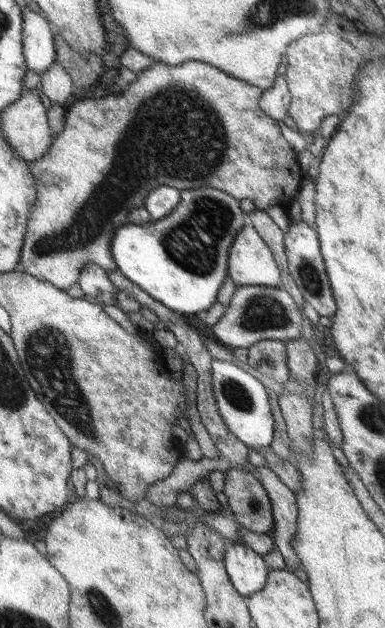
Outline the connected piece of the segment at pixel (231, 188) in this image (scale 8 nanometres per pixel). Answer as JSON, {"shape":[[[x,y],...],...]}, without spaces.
{"shape":[[[184,61],[176,66],[168,66],[157,62],[137,75],[134,82],[123,85],[121,90],[112,93],[112,95],[85,96],[84,100],[79,100],[68,107],[64,115],[63,130],[54,136],[48,152],[39,159],[29,162],[28,168],[36,183],[36,197],[35,204],[31,206],[29,211],[29,220],[27,220],[25,236],[23,236],[18,259],[24,273],[37,280],[50,283],[57,289],[66,290],[76,284],[78,274],[87,264],[97,265],[105,271],[117,270],[109,251],[111,237],[113,237],[112,231],[117,227],[126,225],[128,223],[126,219],[128,211],[140,208],[146,194],[159,186],[174,187],[179,191],[198,187],[212,187],[224,191],[237,201],[249,199],[255,205],[255,208],[261,211],[267,211],[267,207],[271,207],[271,205],[277,205],[277,207],[282,207],[287,211],[293,201],[297,202],[296,193],[302,184],[302,171],[298,166],[295,152],[289,148],[289,144],[281,136],[283,133],[281,126],[277,125],[274,119],[266,116],[259,109],[258,103],[261,94],[262,91],[258,87],[233,79],[204,61]]]}

